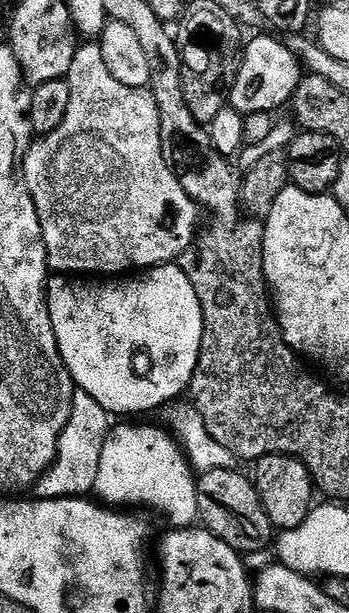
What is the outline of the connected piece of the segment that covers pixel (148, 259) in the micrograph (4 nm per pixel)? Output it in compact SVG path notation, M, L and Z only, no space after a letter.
M83 42L76 47L73 66L69 74L65 77L71 93L69 94L69 110L65 110L65 118L57 130L40 135L39 140L27 152L21 160L21 180L26 185L26 190L33 198L33 206L37 210L39 219L39 230L43 238L43 245L47 251L47 266L55 274L83 274L79 272L92 272L95 278L115 278L120 274L131 274L134 268L146 270L174 261L175 256L179 256L196 239L195 223L201 215L200 209L194 200L191 200L181 190L179 179L175 177L174 171L168 168L163 161L163 151L159 145L161 135L161 117L159 115L159 100L157 96L151 93L147 88L130 88L121 82L117 82L109 74L103 55L99 49L98 43Z

